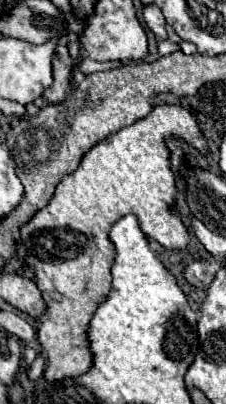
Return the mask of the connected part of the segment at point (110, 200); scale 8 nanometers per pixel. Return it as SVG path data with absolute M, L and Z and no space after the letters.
M155 106L149 116L137 120L135 124L127 128L121 128L117 134L93 146L81 160L79 168L59 182L51 202L21 228L21 242L17 244L17 256L25 264L37 268L37 286L43 290L43 298L49 306L37 330L37 336L43 348L41 354L47 356L47 368L43 376L49 382L81 376L93 364L93 352L89 348L87 330L95 310L99 308L101 302L107 300L107 294L111 290L111 266L115 260L115 246L109 240L109 230L119 218L127 214L135 214L141 226L145 228L145 234L151 240L157 240L159 244L163 244L165 248L183 250L189 244L187 226L183 224L181 214L175 210L177 178L171 170L169 148L165 144L169 136L175 136L187 142L189 146L197 148L201 154L209 152L209 144L205 136L201 134L195 116L189 110L185 110L183 106Z

